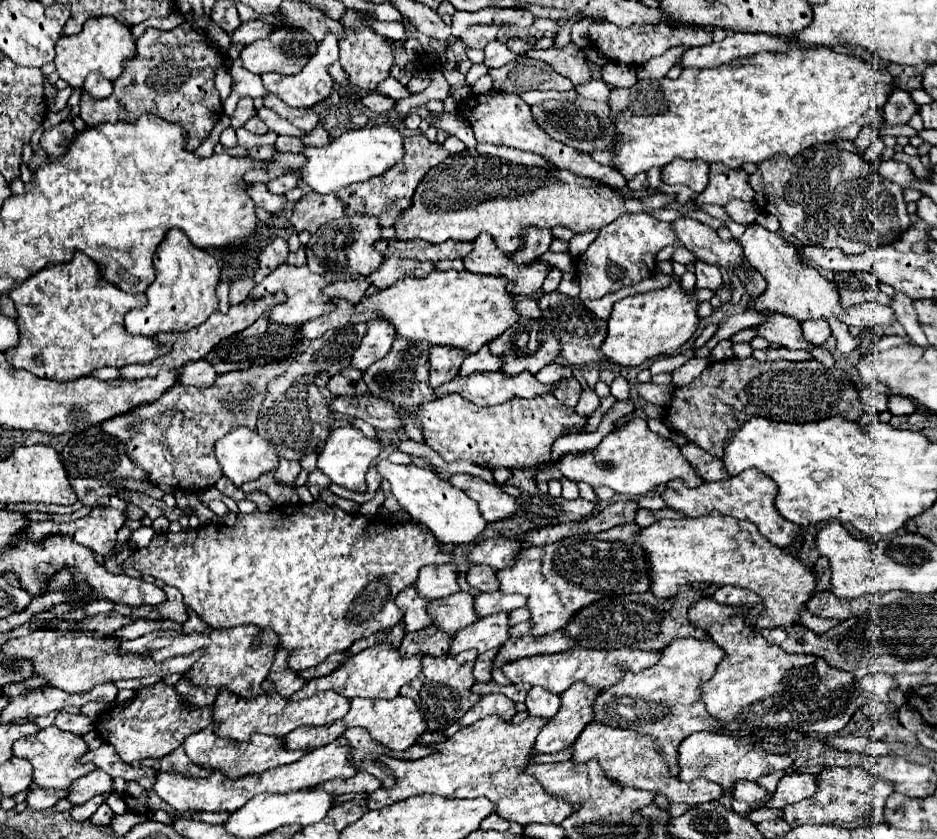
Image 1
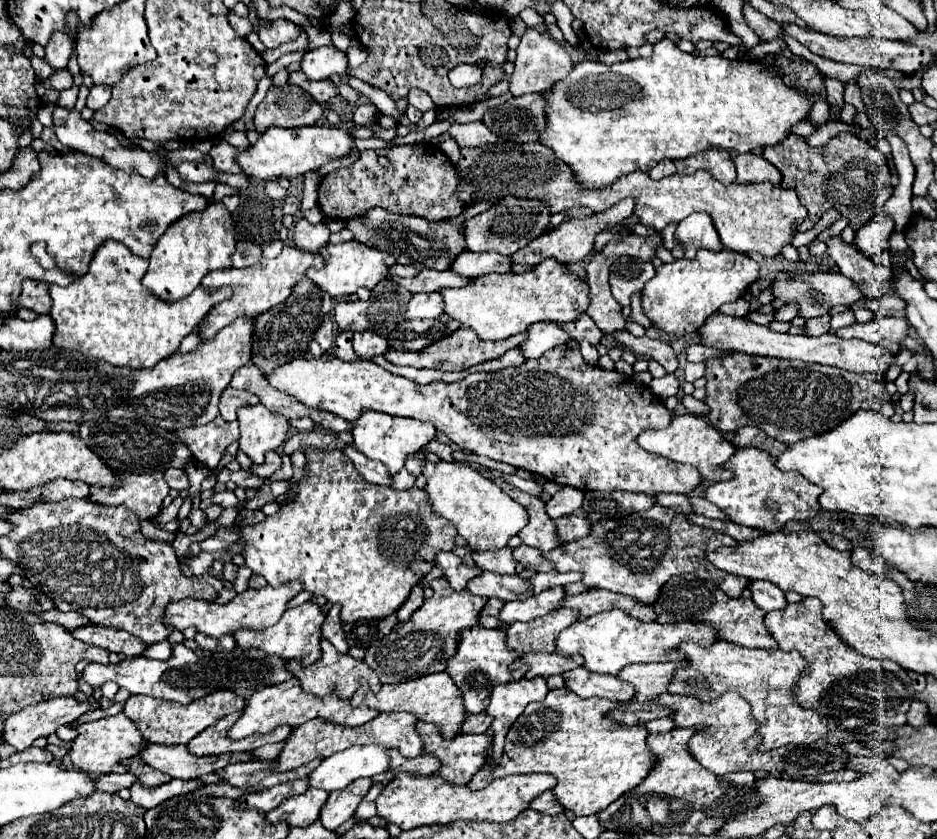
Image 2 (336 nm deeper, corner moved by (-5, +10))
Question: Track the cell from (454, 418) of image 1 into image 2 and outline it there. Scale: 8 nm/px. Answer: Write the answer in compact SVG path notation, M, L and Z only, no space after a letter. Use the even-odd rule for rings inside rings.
M560 344L536 360L526 360L522 366L504 368L492 374L468 374L464 380L452 384L432 382L428 386L420 386L408 378L386 372L370 360L344 362L340 358L296 358L264 376L276 390L296 396L302 404L328 410L350 422L360 418L362 410L432 422L438 432L446 434L460 448L532 474L540 474L550 482L572 486L582 492L628 490L646 494L688 494L704 480L694 466L676 464L668 458L646 452L636 442L638 434L644 430L666 428L674 420L674 412L670 412L646 384L640 384L616 370L602 370L600 366L586 364L580 350L568 350L568 344Z

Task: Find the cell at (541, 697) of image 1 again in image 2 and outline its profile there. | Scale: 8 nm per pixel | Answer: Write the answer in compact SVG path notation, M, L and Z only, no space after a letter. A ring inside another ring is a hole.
M576 668L564 674L566 688L576 692L580 698L608 698L614 702L630 702L634 698L632 684L608 676L592 674L588 668Z

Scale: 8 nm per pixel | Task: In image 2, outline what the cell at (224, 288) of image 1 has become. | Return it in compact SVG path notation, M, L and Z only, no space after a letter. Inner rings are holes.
M240 240L236 244L236 252L232 254L232 268L254 266L256 262L260 262L260 258L262 258L262 250L258 244L248 242L248 240Z

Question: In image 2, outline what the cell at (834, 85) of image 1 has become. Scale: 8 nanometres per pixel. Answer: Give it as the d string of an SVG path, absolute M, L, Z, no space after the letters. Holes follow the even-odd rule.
M668 38L660 40L658 44L654 44L654 52L650 58L636 58L636 60L626 60L626 62L620 62L620 64L604 64L600 60L582 60L578 64L574 64L572 68L572 74L568 74L568 78L564 78L562 82L556 82L556 86L552 86L552 90L546 90L542 92L544 100L546 100L546 128L542 130L542 134L538 134L538 142L552 148L552 152L556 154L556 158L560 158L560 162L568 164L572 168L572 172L576 174L576 182L584 188L590 188L590 190L598 190L598 188L604 188L608 184L612 184L616 178L624 176L624 174L630 174L634 170L642 170L642 172L648 172L652 170L658 162L662 160L678 160L678 158L690 158L698 152L704 152L708 148L718 148L718 150L724 150L724 152L752 152L754 148L766 148L770 144L776 144L776 142L782 142L790 128L804 120L808 116L808 110L814 102L812 96L804 96L800 92L796 92L794 88L788 88L784 86L784 82L780 82L776 70L772 68L764 68L764 66L758 66L756 62L740 62L740 60L726 60L722 56L704 56L704 58L696 58L692 54L686 54L682 50L676 48L676 44Z

